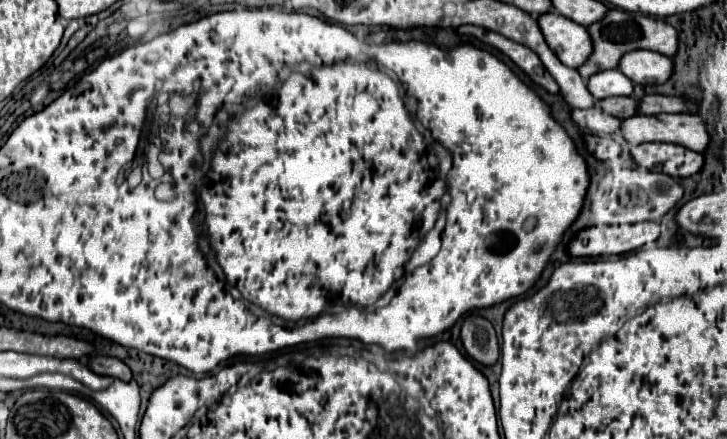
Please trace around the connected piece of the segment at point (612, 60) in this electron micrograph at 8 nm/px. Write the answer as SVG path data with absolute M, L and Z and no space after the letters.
M610 8L606 12L606 16L602 18L602 22L594 22L590 26L586 26L590 40L592 40L592 54L590 58L578 68L578 74L586 80L590 78L590 74L596 74L600 70L610 70L610 68L618 68L618 62L622 58L624 52L628 50L654 50L660 52L664 56L674 56L674 50L678 48L678 32L666 24L666 22L658 22L652 20L650 16L644 14L632 14L632 12L624 12L618 8Z

